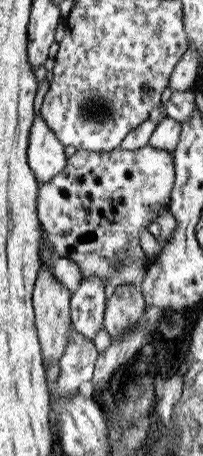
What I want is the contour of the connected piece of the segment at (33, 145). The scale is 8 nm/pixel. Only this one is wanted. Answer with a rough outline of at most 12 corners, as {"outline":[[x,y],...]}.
{"outline":[[40,114],[28,165],[41,186],[66,167],[65,145]]}

